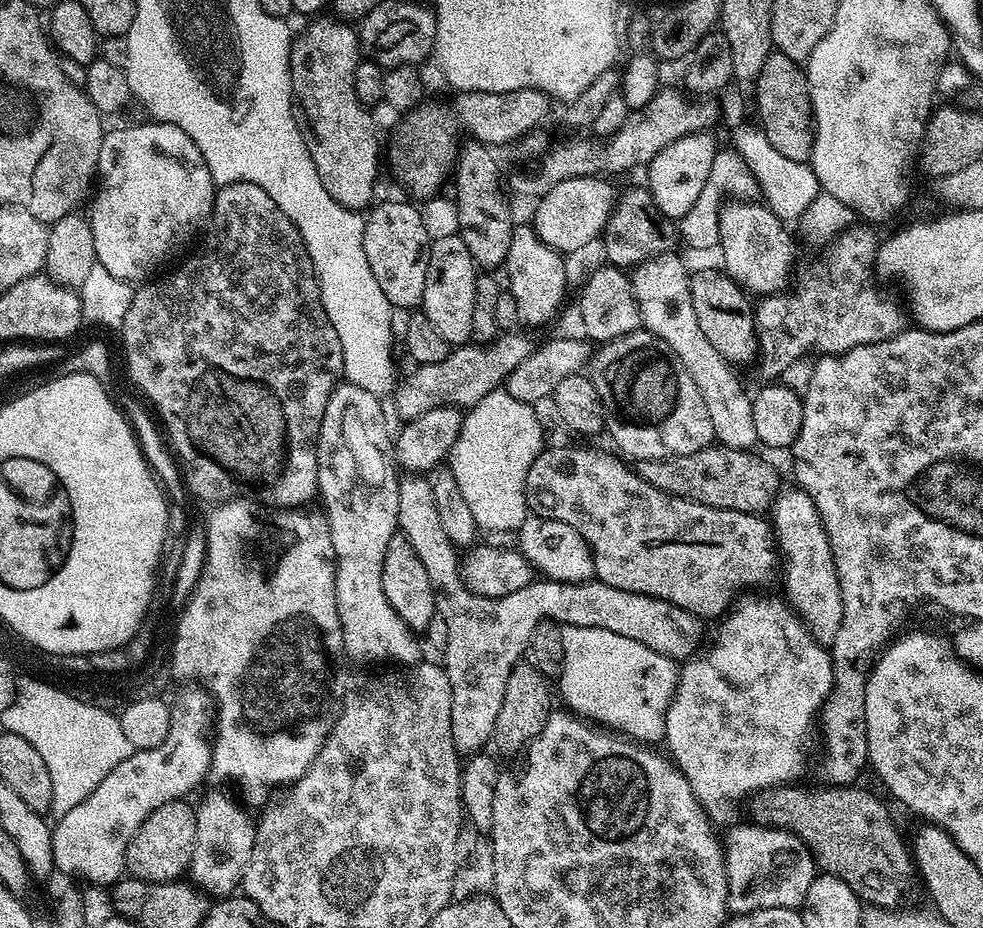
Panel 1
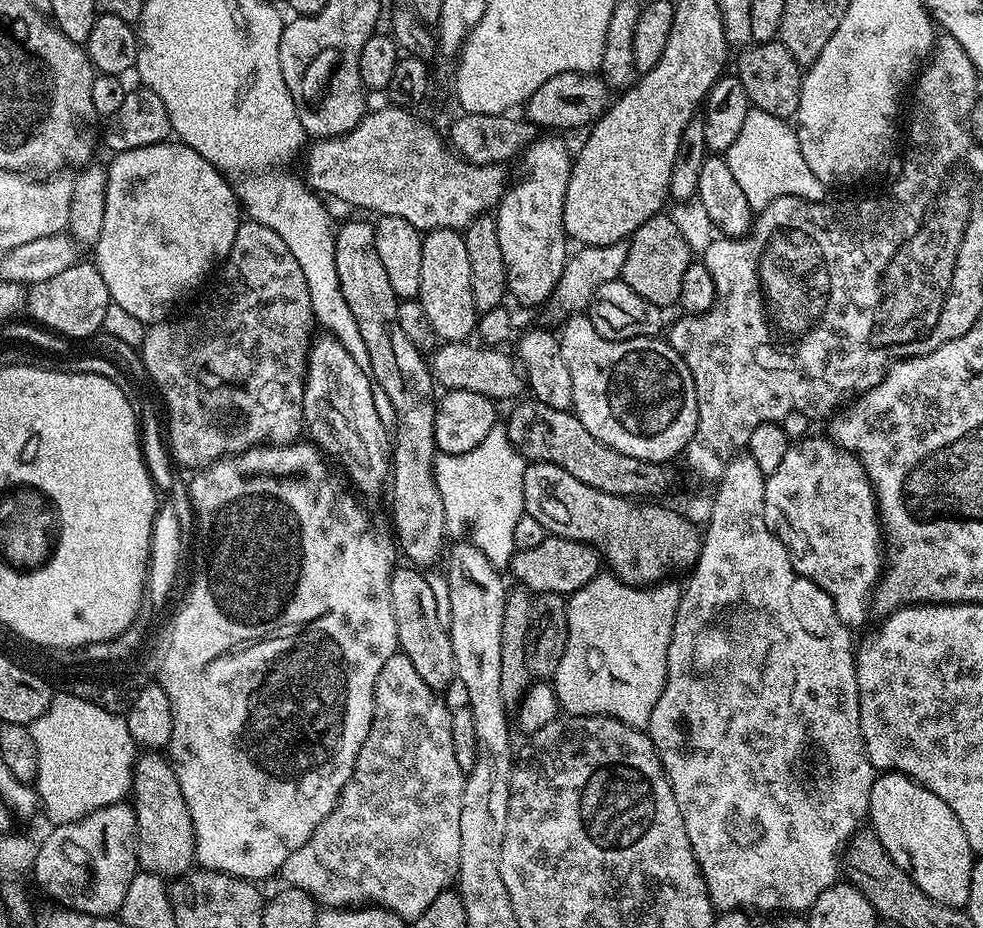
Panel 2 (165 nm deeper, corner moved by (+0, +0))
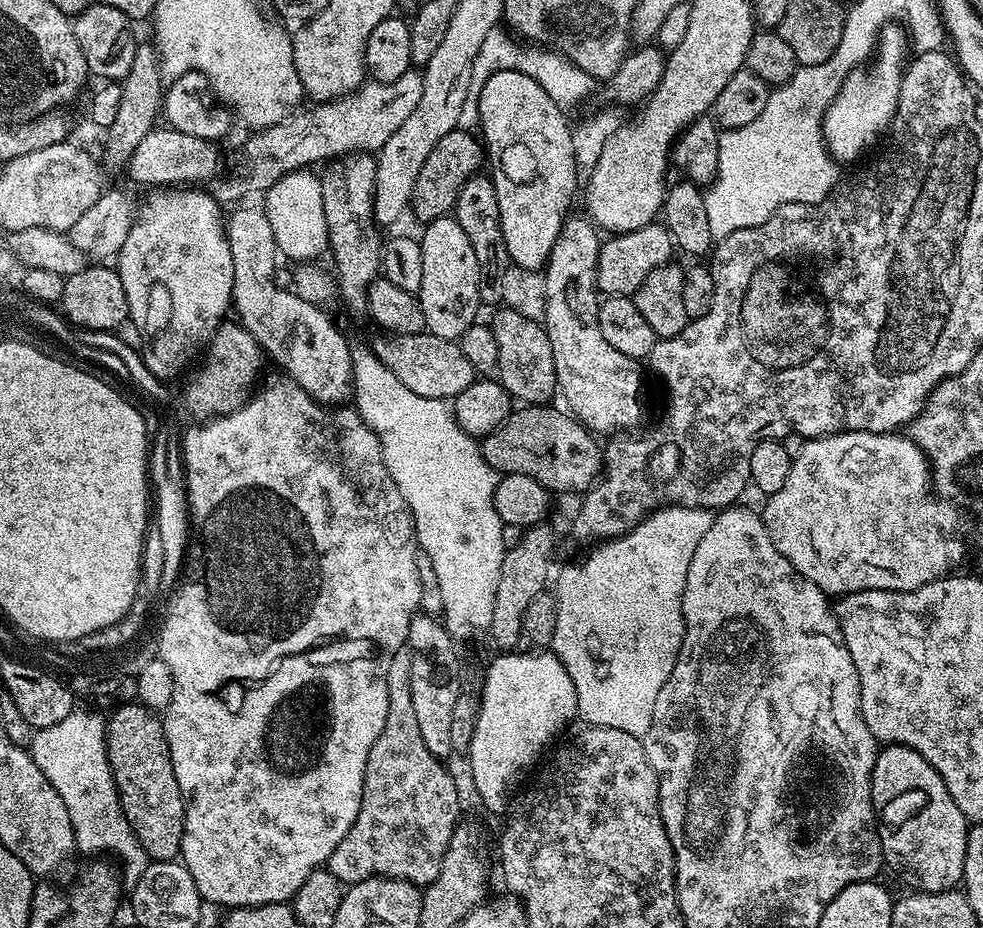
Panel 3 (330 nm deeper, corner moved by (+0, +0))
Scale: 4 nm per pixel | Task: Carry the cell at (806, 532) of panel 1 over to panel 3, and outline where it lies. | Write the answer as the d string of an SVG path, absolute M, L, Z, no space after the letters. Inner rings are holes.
M839 432L833 436L818 436L805 439L802 451L792 458L786 486L763 501L762 519L774 546L814 586L818 586L829 597L839 598L849 592L862 590L886 590L887 592L909 592L923 584L929 584L949 575L964 560L964 540L960 537L960 516L955 503L941 500L932 487L932 473L924 451L904 434L890 432Z

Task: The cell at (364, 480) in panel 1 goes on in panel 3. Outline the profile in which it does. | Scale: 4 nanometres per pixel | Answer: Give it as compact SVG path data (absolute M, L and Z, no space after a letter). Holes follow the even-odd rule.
M237 207L231 217L226 220L226 231L230 242L230 258L234 258L234 290L232 291L232 308L235 319L240 325L258 341L261 348L269 357L272 356L278 363L284 364L283 371L306 394L310 394L319 404L325 406L340 406L344 400L353 395L354 385L352 383L352 348L350 343L336 329L335 324L323 313L321 305L306 302L295 291L283 292L278 285L272 281L272 275L276 272L276 260L278 261L278 249L274 230L270 230L267 212L256 208Z

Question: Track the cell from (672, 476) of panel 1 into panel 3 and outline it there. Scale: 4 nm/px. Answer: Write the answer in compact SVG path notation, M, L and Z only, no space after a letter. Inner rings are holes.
M517 407L501 428L483 437L484 461L500 474L526 474L548 489L549 493L583 494L601 479L601 445L596 445L597 437L575 416L552 407Z

